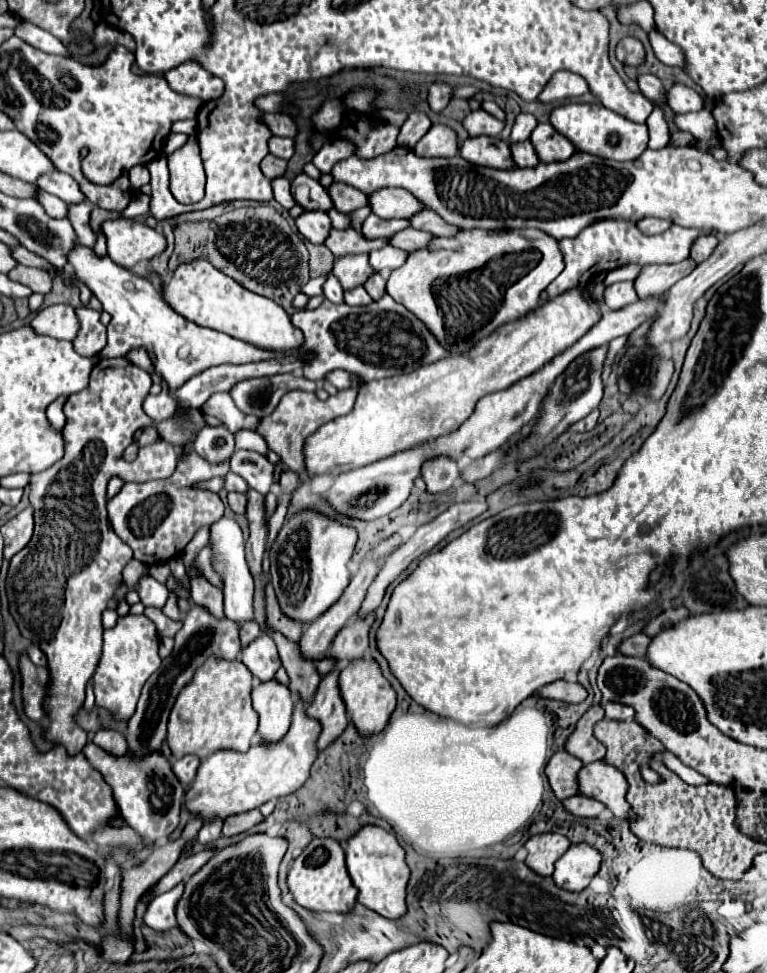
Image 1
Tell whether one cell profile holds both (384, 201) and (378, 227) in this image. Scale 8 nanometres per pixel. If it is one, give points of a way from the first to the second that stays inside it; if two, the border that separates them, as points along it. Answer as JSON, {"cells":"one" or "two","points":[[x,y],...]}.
{"cells":"two","points":[[372,213],[375,213],[378,217],[384,219],[406,218],[409,220]]}

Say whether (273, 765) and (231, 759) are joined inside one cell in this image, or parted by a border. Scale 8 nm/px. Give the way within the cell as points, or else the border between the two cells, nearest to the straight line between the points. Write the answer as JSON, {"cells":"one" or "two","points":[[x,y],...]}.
{"cells":"one","points":[[253,761]]}

